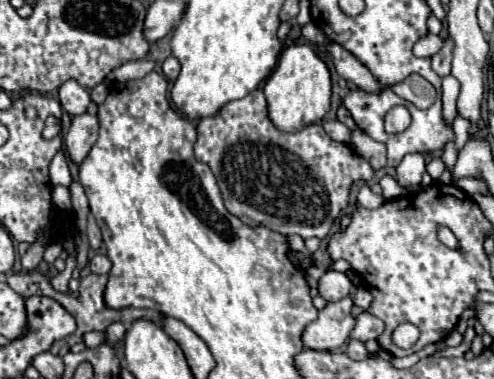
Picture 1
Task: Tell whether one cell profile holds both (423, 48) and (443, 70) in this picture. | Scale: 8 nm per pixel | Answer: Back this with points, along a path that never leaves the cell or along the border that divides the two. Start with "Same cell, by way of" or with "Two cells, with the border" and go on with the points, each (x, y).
Two cells, with the border (431, 57), (434, 56), (434, 54), (437, 54), (442, 49), (442, 46), (445, 42), (444, 36)

